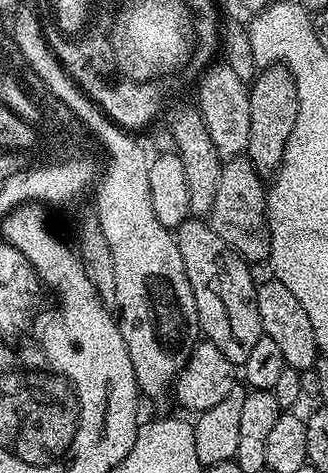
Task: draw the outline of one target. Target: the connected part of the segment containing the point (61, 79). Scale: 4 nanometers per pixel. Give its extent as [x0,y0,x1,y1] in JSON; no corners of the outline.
[20,35,201,397]

